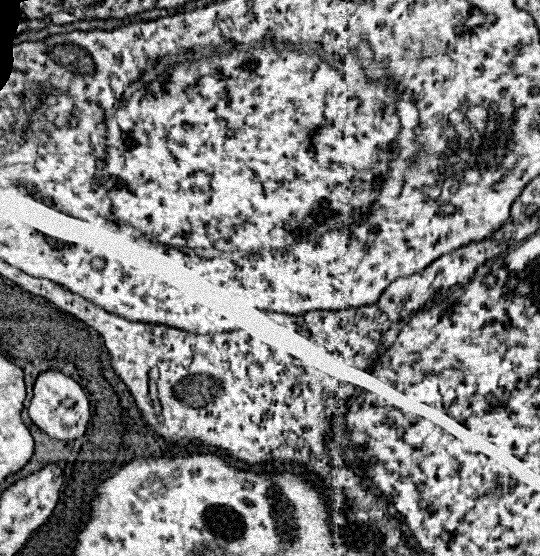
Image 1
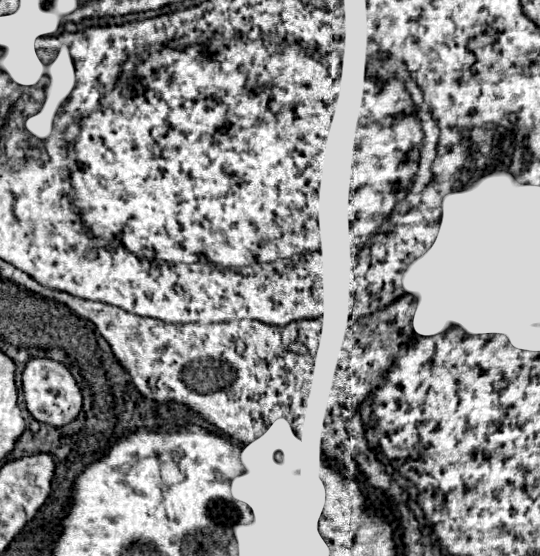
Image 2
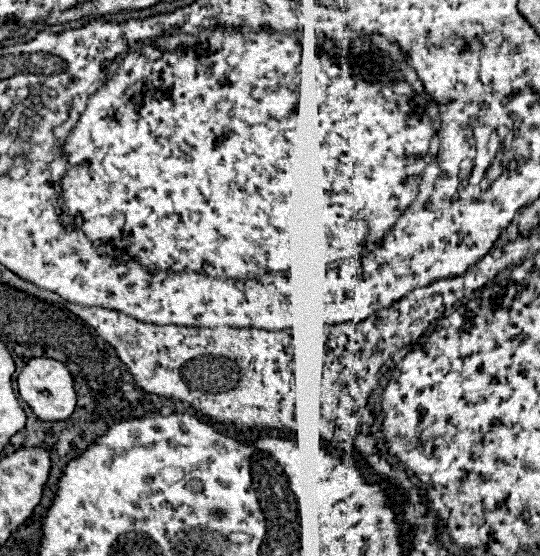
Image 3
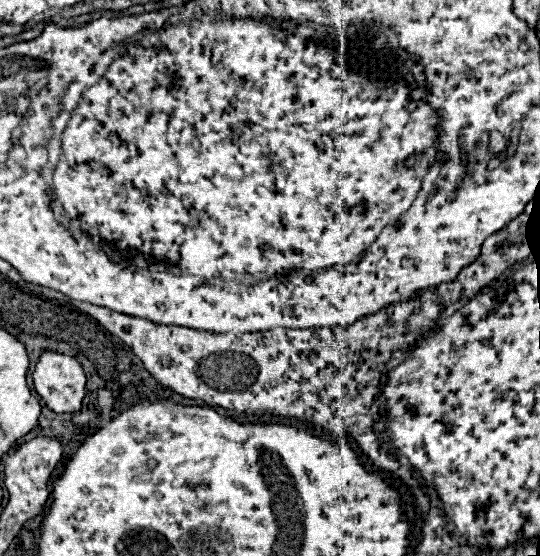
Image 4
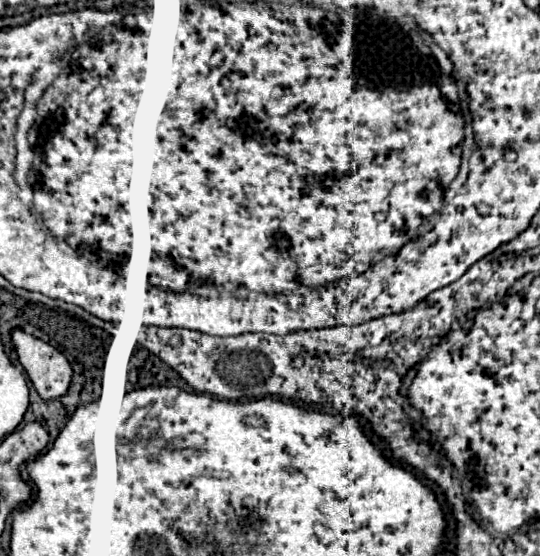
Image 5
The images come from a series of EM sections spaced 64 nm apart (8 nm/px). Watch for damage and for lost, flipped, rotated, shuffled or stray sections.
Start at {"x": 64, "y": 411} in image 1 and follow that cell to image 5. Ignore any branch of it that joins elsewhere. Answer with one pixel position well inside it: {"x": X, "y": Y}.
{"x": 50, "y": 372}

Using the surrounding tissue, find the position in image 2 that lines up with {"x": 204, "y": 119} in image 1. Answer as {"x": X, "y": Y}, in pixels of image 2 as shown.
{"x": 191, "y": 121}

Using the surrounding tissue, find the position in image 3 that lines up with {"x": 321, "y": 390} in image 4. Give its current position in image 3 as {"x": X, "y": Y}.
{"x": 332, "y": 389}

